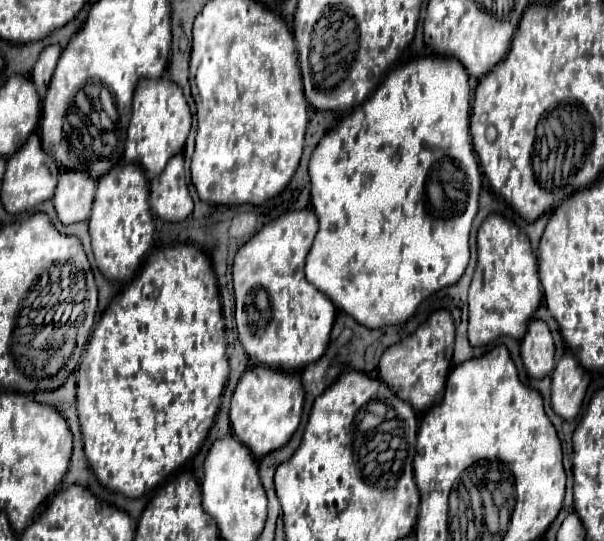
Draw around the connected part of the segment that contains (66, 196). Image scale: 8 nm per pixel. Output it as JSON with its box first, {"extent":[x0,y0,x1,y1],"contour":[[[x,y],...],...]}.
{"extent":[53,173,97,225],"contour":[[[61,173],[53,205],[63,225],[87,221],[91,215],[97,181],[87,173]]]}

